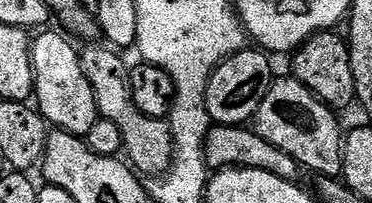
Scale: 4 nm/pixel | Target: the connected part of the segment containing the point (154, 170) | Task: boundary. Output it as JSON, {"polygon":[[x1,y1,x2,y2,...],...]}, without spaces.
{"polygon":[[89,42,84,46,86,48,80,49,81,65,83,74,87,74,87,82,91,82,91,90,95,90,100,119,110,120,115,122,115,126,119,126,119,134,123,134,124,155,138,173,146,177,149,175,149,178,160,176,169,169,173,161,173,131,165,120,151,118,143,114,139,106,135,106,129,77,131,68,130,65,125,65,125,60,121,57,124,55,120,51,101,42]]}

